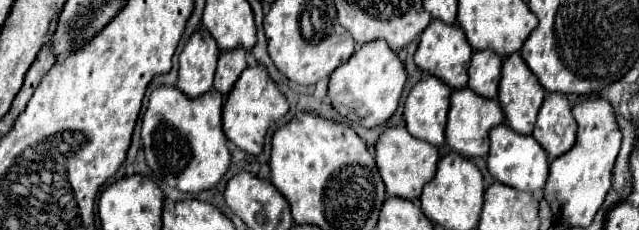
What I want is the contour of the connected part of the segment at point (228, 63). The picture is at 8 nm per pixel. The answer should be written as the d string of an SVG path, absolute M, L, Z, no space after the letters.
M231 49L231 51L223 51L217 63L217 71L215 71L215 89L223 95L227 95L233 85L237 83L239 75L245 71L247 61L245 61L245 49Z

